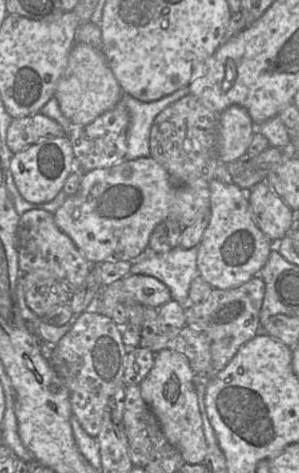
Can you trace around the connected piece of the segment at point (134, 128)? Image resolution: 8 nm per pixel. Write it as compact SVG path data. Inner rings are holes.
M188 86L167 95L157 101L142 102L129 95L122 94L123 104L129 114L127 131L127 153L125 160L150 156L150 131L156 116L167 106L189 94Z

